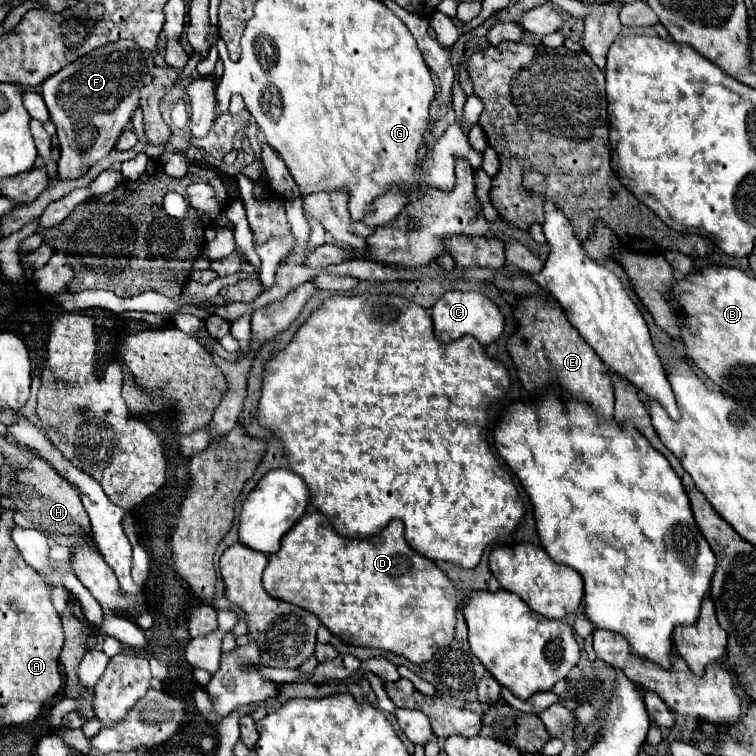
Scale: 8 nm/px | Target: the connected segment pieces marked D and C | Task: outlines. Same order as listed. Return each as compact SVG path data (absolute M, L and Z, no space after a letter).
M307 512L287 536L281 540L281 548L269 556L269 564L263 572L263 586L273 598L281 598L295 606L313 612L323 626L335 636L353 646L381 648L405 656L413 664L431 660L431 656L453 642L457 608L461 604L455 584L443 574L443 570L419 556L403 536L403 522L391 520L381 532L381 538L345 538L335 532L329 518L321 512Z
M447 292L435 302L431 316L433 316L433 326L435 326L435 336L441 342L453 342L465 334L471 334L483 346L487 346L501 336L503 326L505 326L505 318L501 310L495 306L493 300L489 300L481 292Z

